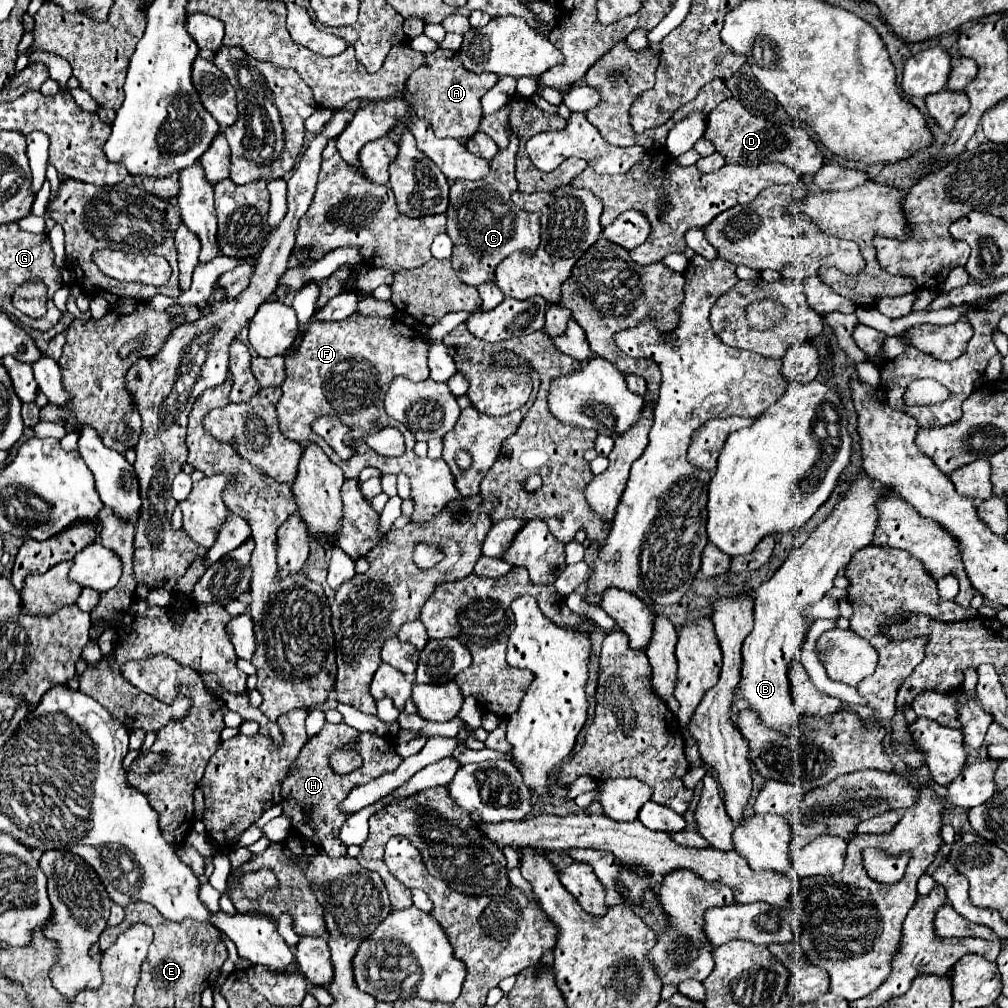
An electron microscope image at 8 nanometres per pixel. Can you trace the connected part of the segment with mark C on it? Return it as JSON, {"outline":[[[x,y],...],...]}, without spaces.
{"outline":[[[510,137],[510,147],[498,151],[490,161],[490,173],[480,183],[454,181],[450,187],[448,205],[448,237],[454,243],[452,269],[466,285],[478,287],[478,283],[494,281],[494,271],[502,259],[514,251],[534,251],[540,243],[540,221],[536,213],[518,211],[510,195],[518,189],[514,157],[518,151],[518,139]]]}

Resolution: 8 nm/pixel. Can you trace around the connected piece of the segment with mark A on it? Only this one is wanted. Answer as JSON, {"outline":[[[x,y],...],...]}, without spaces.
{"outline":[[[438,49],[426,55],[426,65],[422,65],[414,75],[410,75],[402,97],[412,105],[414,113],[426,119],[434,135],[438,137],[454,137],[454,139],[468,139],[480,127],[482,95],[498,83],[498,75],[482,73],[474,75],[462,67],[458,53],[452,49]]]}

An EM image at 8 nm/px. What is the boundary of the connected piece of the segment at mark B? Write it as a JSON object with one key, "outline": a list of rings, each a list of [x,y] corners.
{"outline":[[[866,475],[854,481],[830,517],[820,523],[800,547],[790,551],[780,569],[754,593],[754,629],[742,647],[742,679],[738,683],[738,693],[766,727],[782,731],[782,735],[806,731],[806,727],[800,727],[804,715],[794,709],[788,681],[790,661],[796,659],[810,629],[810,623],[802,619],[802,611],[826,597],[834,587],[838,571],[848,565],[856,551],[870,545],[878,519],[874,501],[884,493],[888,493],[888,489]]]}

